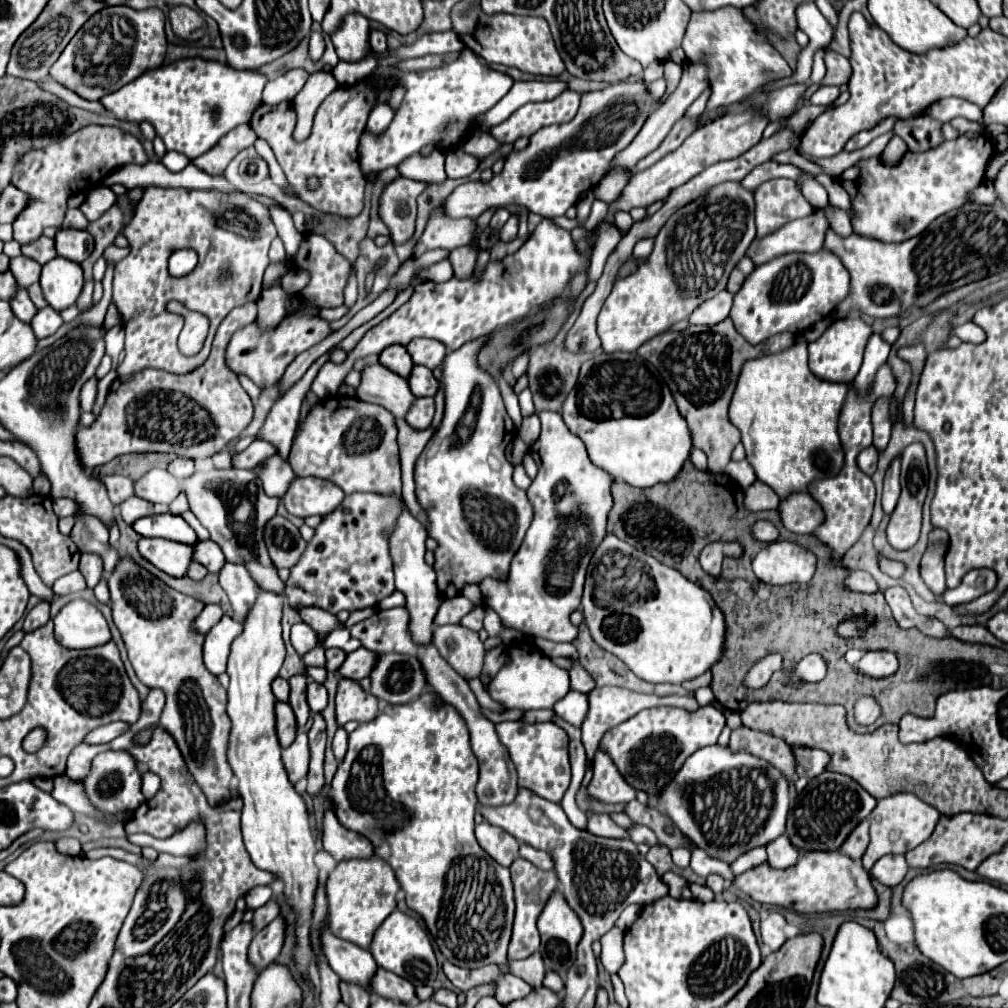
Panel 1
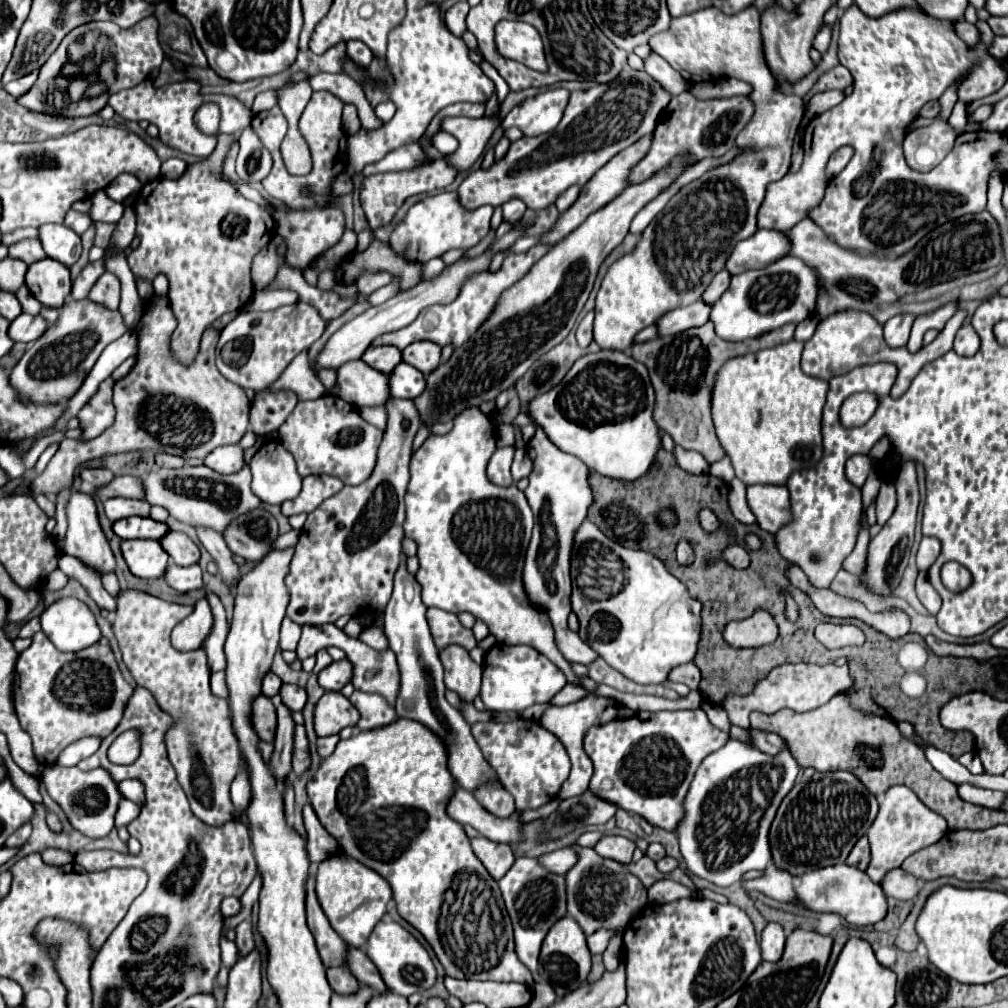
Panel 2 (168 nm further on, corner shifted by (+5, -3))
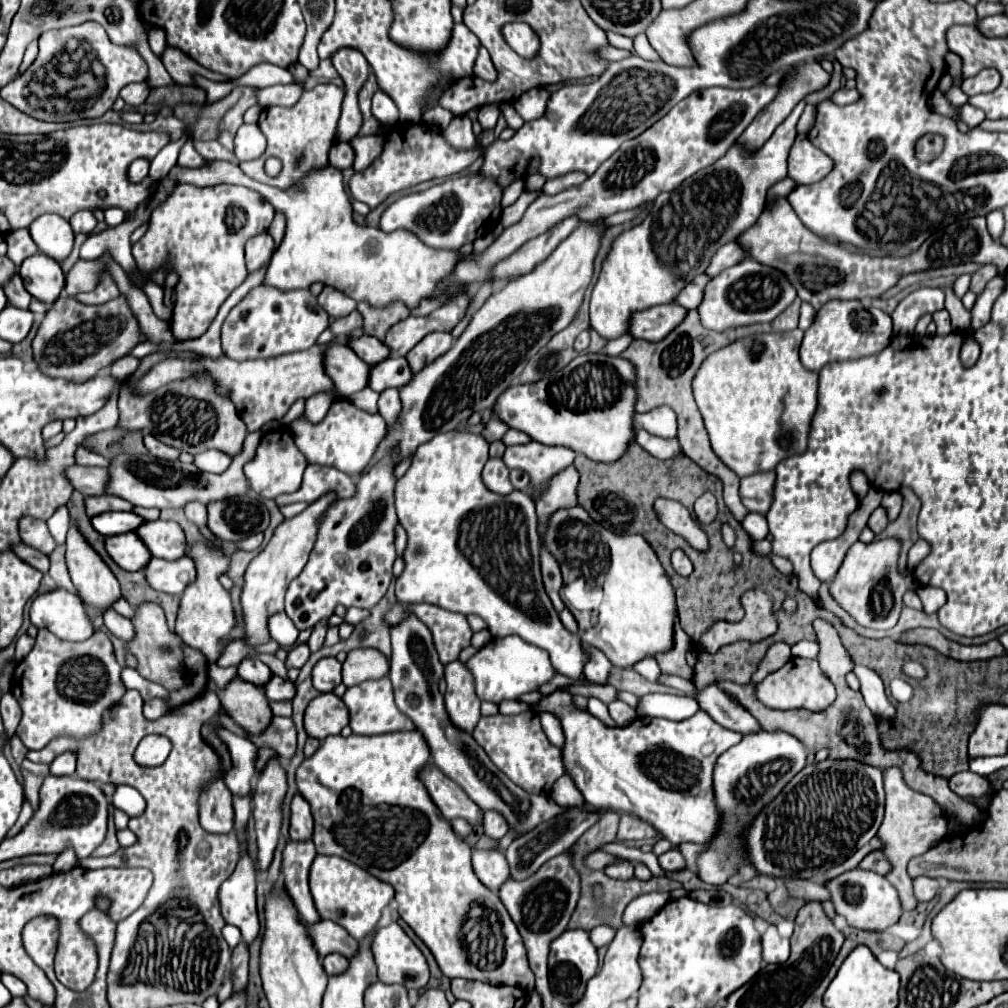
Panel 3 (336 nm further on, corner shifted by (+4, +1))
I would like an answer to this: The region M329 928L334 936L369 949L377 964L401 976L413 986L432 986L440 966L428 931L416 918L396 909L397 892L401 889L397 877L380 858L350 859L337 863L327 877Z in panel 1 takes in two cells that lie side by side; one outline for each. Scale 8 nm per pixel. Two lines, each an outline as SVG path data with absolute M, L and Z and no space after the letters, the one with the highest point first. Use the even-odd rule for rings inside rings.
M380 858L350 859L337 863L327 877L329 928L334 936L369 949L376 928L396 909L397 892L401 889L397 877L388 864Z
M395 909L390 916L383 920L381 926L376 928L369 950L377 967L401 976L401 979L409 981L413 986L423 986L423 984L432 986L440 968L435 952L433 952L432 943L433 939L428 931L420 925L416 918Z

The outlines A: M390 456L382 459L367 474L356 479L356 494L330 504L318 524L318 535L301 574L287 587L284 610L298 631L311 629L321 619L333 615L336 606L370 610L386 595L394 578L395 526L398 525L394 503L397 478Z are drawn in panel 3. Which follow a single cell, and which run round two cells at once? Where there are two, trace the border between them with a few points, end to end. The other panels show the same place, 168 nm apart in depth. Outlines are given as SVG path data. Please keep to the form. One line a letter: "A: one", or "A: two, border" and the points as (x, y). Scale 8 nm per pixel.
A: one

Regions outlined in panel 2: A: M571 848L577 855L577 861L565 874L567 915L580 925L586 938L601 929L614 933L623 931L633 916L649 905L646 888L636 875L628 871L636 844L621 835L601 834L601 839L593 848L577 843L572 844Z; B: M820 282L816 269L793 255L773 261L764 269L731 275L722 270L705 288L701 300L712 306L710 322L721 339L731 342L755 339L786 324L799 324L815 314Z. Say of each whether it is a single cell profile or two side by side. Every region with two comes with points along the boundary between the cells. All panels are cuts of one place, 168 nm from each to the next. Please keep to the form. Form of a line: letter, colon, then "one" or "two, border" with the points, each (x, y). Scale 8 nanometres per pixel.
A: two, border (593, 847), (597, 854), (627, 864)
B: two, border (732, 275), (728, 287), (710, 305)

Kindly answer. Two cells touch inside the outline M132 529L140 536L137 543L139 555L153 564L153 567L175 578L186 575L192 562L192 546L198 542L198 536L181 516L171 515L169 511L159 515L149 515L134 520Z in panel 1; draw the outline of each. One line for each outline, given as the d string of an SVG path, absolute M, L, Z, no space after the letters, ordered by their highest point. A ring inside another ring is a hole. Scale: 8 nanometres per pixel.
M169 511L134 520L132 529L140 537L165 538L172 542L187 544L189 547L198 542L198 536L193 528L181 516L171 515Z
M140 537L137 549L153 567L175 578L186 575L192 562L192 547L165 538Z

